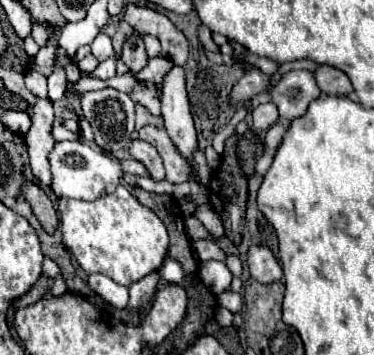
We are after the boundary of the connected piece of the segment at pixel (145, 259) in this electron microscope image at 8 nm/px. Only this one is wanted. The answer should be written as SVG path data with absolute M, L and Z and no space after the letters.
M119 185L111 195L95 201L59 199L63 243L71 249L85 273L103 273L123 287L159 269L167 255L169 235L161 219L143 207L127 187Z

